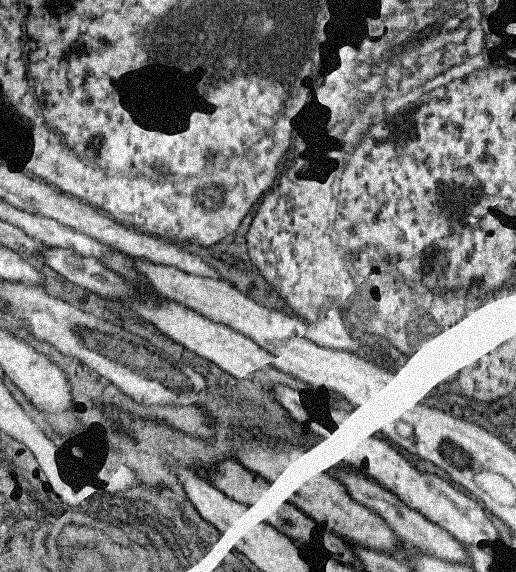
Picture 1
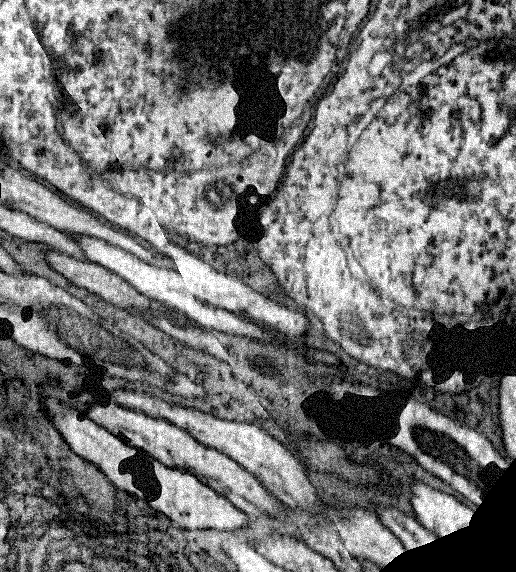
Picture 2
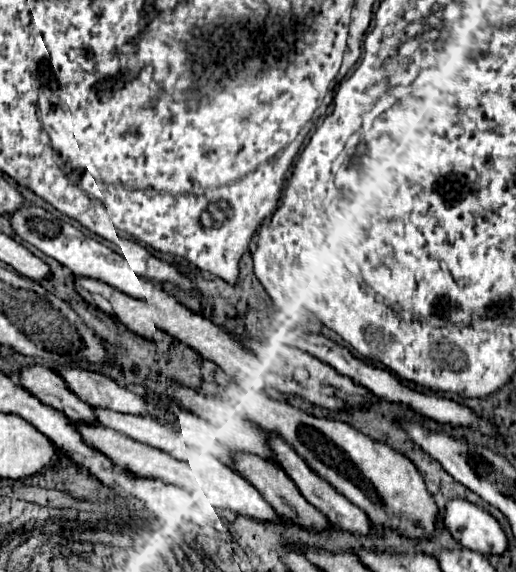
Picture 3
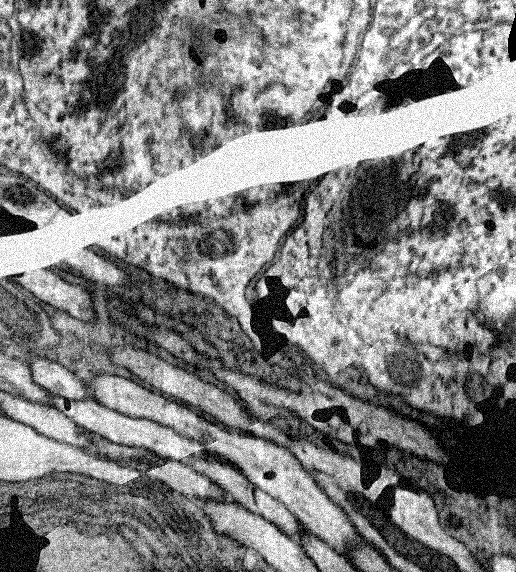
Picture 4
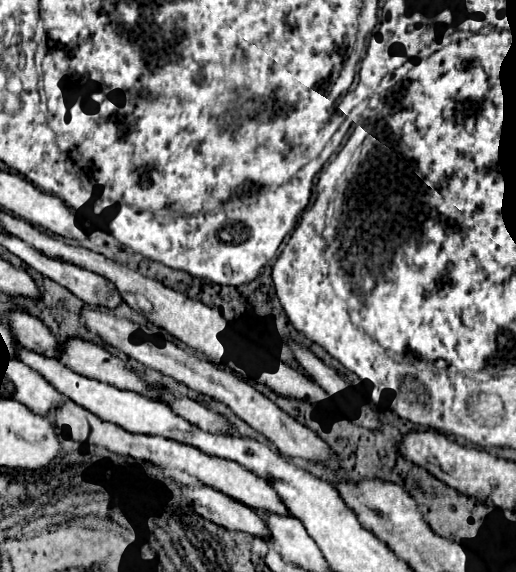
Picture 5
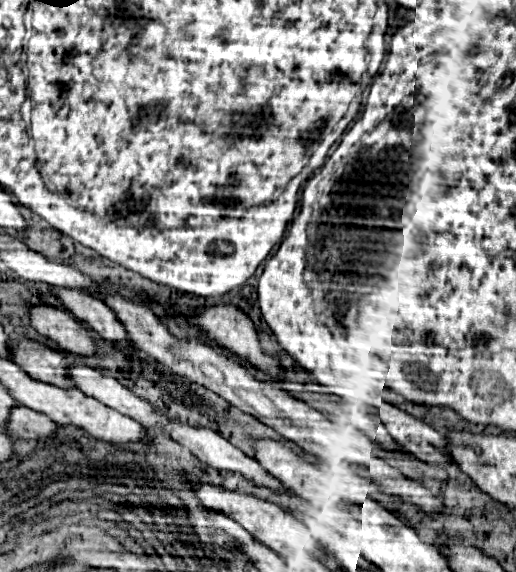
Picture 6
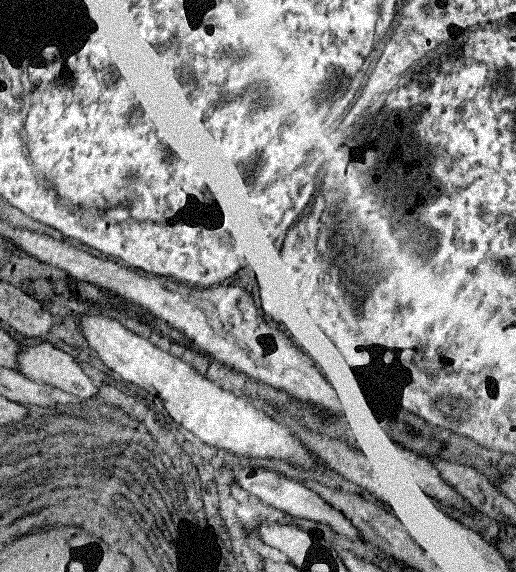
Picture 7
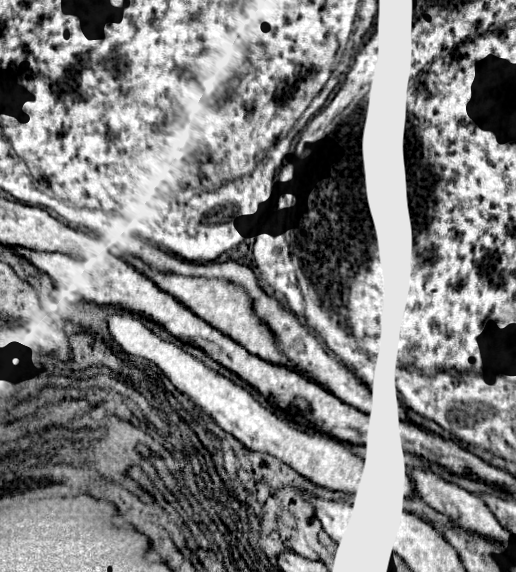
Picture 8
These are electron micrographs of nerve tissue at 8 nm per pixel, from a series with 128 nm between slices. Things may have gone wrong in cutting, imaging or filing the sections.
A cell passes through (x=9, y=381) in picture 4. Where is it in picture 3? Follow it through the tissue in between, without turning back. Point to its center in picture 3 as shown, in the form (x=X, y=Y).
(x=41, y=380)

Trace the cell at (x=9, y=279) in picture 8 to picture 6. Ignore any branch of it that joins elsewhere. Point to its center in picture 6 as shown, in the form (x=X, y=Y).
(x=72, y=336)

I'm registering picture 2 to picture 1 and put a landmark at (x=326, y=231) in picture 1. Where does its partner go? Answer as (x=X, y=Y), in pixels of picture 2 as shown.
(x=338, y=214)

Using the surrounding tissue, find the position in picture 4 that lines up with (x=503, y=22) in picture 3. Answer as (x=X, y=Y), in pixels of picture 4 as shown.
(x=486, y=29)

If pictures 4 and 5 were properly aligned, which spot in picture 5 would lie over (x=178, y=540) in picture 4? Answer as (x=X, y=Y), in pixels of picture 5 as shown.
(x=173, y=545)

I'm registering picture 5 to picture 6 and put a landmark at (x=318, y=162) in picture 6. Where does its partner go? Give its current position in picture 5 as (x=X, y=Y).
(x=332, y=148)

